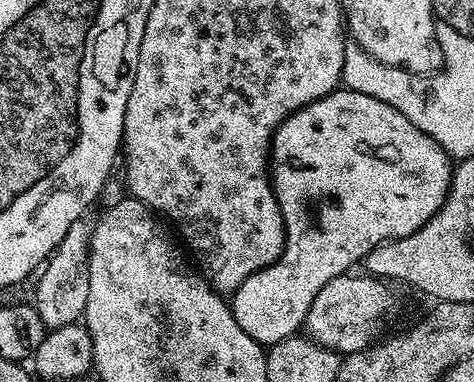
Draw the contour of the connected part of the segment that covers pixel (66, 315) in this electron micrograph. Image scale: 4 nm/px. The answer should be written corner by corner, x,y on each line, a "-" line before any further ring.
86,222
74,223
65,233
61,245
43,264
35,283
33,306
41,317
44,328
54,329
82,320
83,310
89,299
87,257
89,254
89,227

